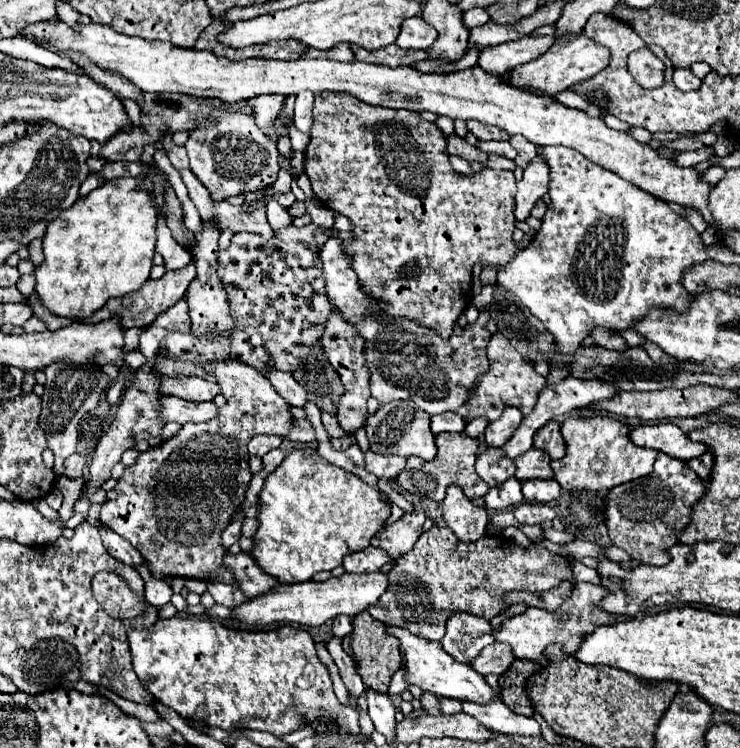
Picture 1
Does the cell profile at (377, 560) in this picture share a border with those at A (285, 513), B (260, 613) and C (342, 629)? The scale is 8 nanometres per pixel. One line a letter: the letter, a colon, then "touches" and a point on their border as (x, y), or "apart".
A: touches (353, 551)
B: touches (361, 573)
C: apart

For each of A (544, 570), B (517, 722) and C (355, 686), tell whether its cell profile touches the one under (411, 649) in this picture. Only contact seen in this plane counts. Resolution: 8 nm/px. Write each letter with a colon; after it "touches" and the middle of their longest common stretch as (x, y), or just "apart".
A: touches (413, 634)
B: touches (479, 703)
C: apart

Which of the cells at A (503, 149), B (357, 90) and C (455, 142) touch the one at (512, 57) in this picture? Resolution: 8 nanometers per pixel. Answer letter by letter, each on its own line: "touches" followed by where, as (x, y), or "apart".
A: apart
B: touches (487, 71)
C: apart

